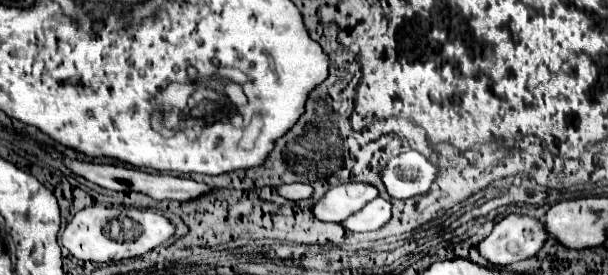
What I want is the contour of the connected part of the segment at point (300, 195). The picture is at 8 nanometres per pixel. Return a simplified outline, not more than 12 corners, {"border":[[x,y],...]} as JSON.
{"border":[[280,184],[276,192],[288,200],[306,200],[312,186]]}

